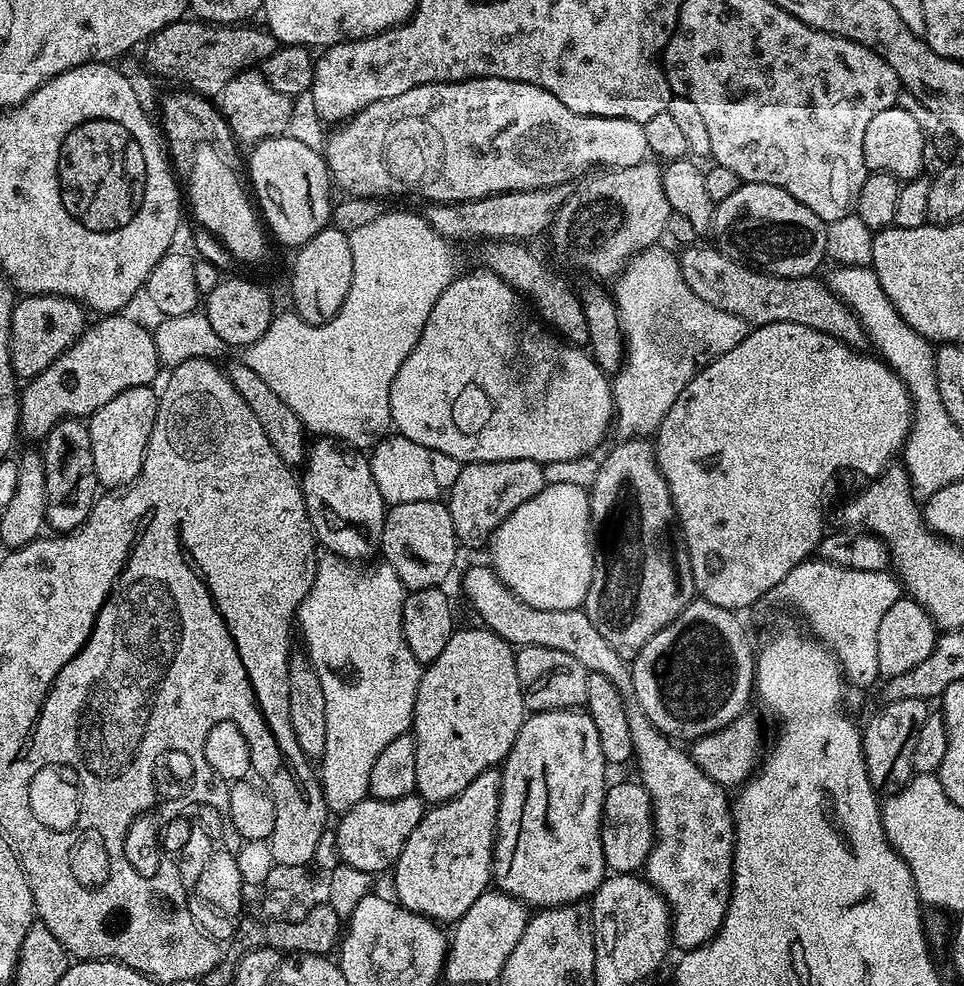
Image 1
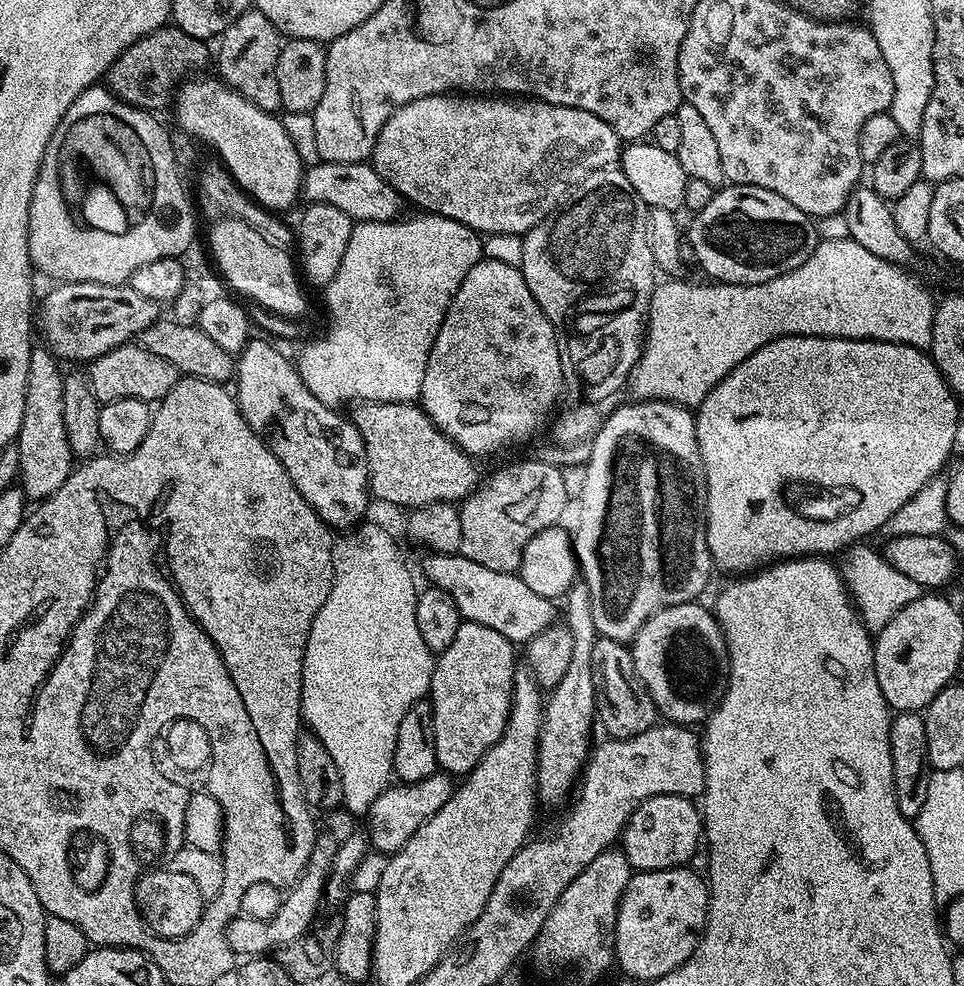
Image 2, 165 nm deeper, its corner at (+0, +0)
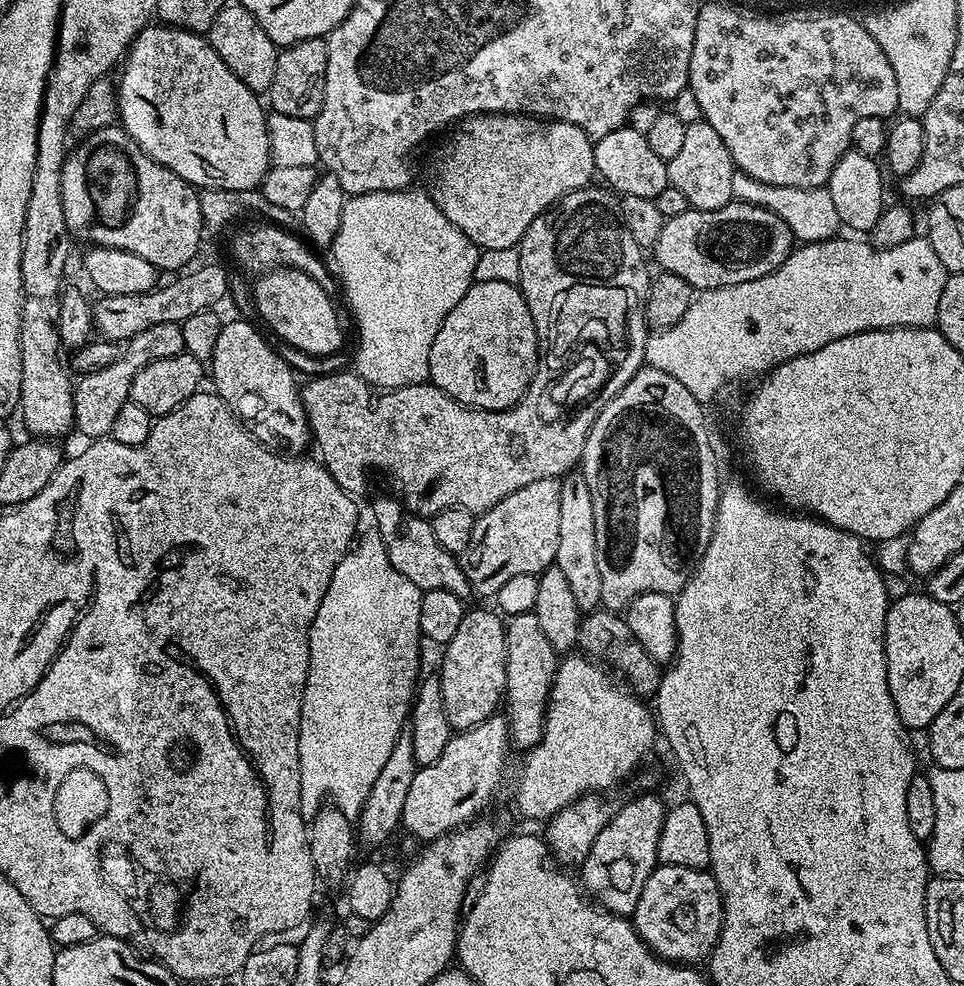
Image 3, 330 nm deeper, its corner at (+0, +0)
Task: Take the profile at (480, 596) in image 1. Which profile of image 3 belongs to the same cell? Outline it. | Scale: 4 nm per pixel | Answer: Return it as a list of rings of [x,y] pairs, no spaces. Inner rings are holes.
[[[380,496],[372,504],[372,512],[376,515],[374,531],[382,538],[386,546],[386,558],[390,558],[390,566],[410,578],[414,586],[418,586],[421,593],[430,590],[450,590],[450,594],[458,594],[462,598],[473,595],[470,582],[466,574],[460,569],[460,561],[455,555],[442,546],[438,546],[438,538],[434,538],[431,519],[415,514],[409,515],[408,524],[404,524],[406,509],[399,499],[392,496]]]

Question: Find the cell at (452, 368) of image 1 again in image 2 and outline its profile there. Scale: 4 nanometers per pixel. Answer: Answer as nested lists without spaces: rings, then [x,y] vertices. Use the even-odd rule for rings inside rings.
[[[488,259],[479,260],[470,270],[470,274],[466,274],[466,278],[458,286],[448,307],[446,318],[434,338],[434,346],[430,350],[430,358],[426,366],[426,378],[422,378],[422,390],[418,397],[420,407],[434,422],[434,426],[438,426],[438,430],[442,430],[442,434],[446,438],[453,440],[460,449],[473,458],[484,456],[487,452],[496,452],[499,448],[506,447],[507,444],[516,444],[519,440],[530,439],[543,426],[544,419],[548,415],[550,415],[549,417],[553,415],[552,407],[555,406],[560,392],[562,396],[562,389],[566,384],[566,364],[562,356],[560,360],[562,349],[556,327],[546,318],[546,314],[538,306],[538,302],[534,302],[534,294],[530,294],[530,286],[526,286],[526,278],[520,273],[520,269],[515,263],[507,264],[504,260]]]

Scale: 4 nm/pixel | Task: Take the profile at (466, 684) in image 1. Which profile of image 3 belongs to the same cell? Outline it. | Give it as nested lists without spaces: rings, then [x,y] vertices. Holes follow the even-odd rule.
[[[484,608],[465,611],[454,638],[442,648],[444,661],[438,669],[442,702],[446,706],[446,718],[456,732],[464,732],[490,718],[499,704],[501,707],[506,692],[506,624],[495,611],[492,612]]]

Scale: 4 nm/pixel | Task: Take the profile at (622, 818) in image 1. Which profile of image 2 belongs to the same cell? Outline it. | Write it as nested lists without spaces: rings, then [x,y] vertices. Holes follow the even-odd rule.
[[[662,794],[643,800],[630,814],[620,833],[619,847],[626,854],[630,866],[636,872],[657,872],[678,868],[689,863],[688,859],[702,844],[702,812],[686,796]]]

